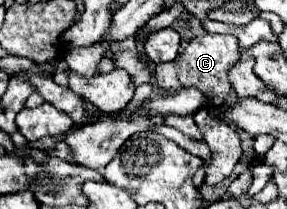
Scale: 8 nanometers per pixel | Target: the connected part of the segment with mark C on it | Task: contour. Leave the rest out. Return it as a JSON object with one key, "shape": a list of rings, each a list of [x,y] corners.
{"shape":[[[205,33],[201,37],[195,37],[189,41],[187,49],[171,63],[159,63],[155,67],[155,77],[161,89],[175,91],[181,87],[197,87],[203,91],[215,105],[223,105],[227,95],[231,93],[231,83],[227,79],[229,67],[237,61],[239,57],[239,47],[237,47],[237,37],[233,35],[213,35]]]}

